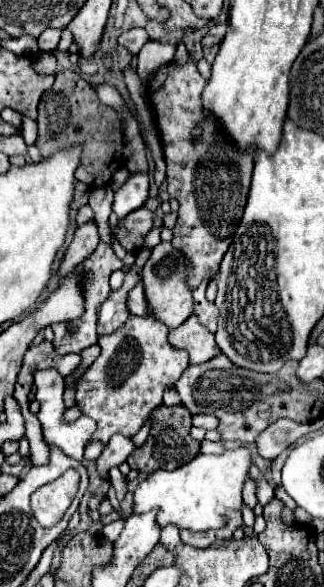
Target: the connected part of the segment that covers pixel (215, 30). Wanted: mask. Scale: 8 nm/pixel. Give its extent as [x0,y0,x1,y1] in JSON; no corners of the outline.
[203,23,227,47]

